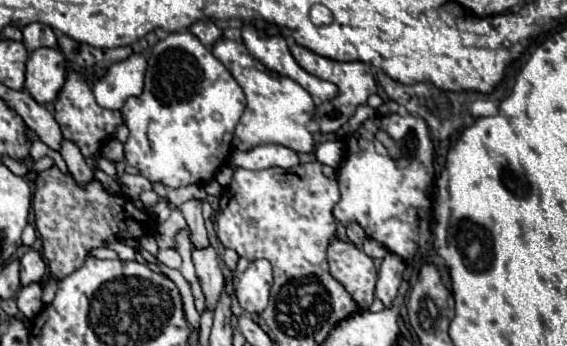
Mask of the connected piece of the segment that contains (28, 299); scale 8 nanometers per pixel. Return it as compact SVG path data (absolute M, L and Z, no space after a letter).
M39 284L23 286L17 292L17 306L19 306L21 314L25 314L29 320L33 320L35 314L39 314L39 310L43 308L43 304L41 304L41 286Z

